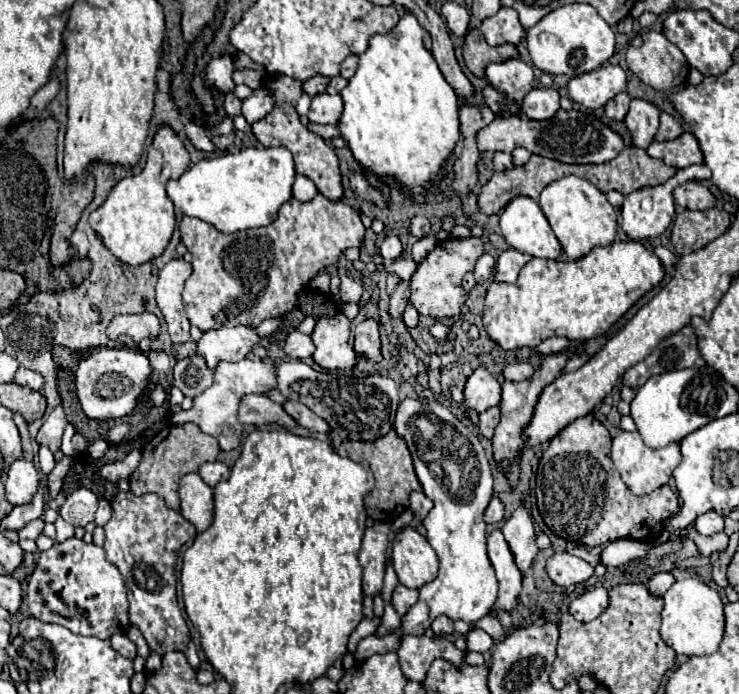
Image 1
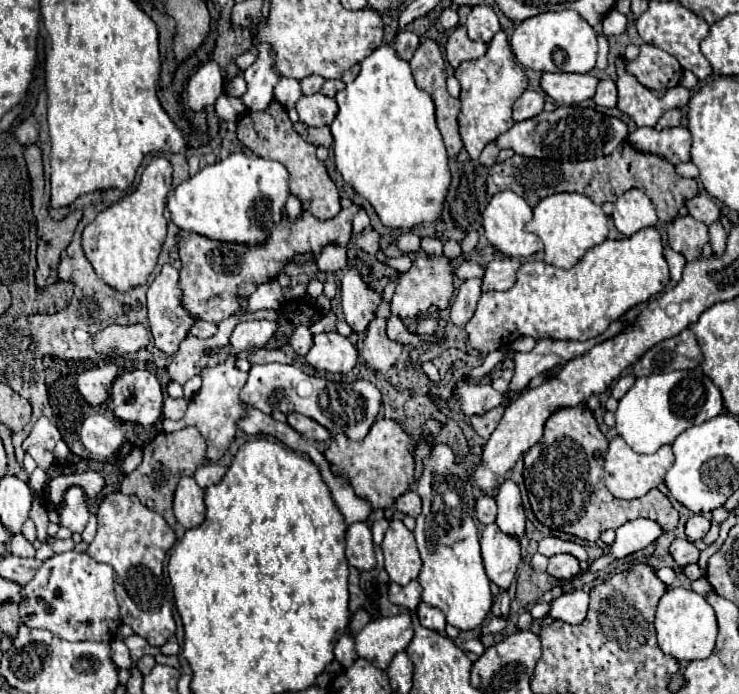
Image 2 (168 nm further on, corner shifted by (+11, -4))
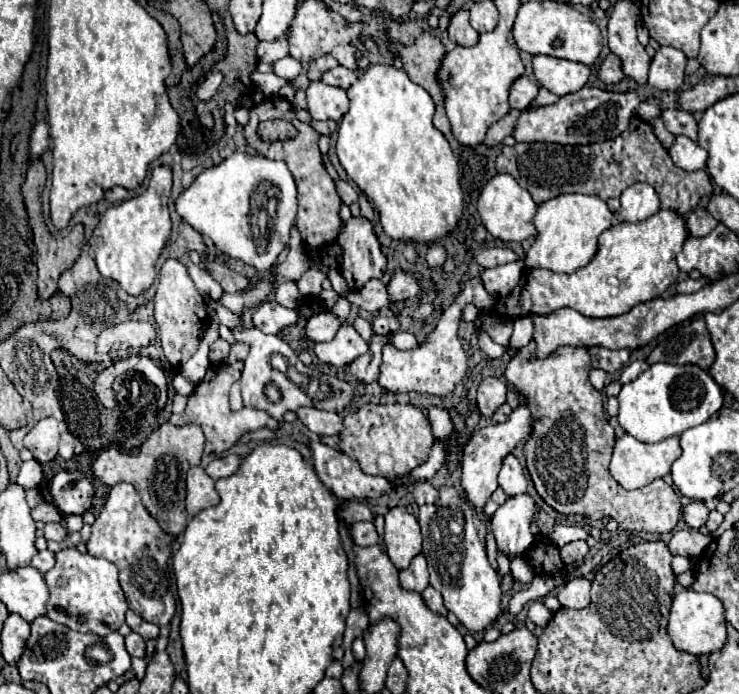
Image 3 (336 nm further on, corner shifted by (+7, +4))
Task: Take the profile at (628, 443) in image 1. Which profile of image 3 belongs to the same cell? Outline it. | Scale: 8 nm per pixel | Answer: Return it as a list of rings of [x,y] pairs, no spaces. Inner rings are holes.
[[[624,434],[622,438],[616,440],[612,462],[610,462],[610,474],[626,490],[636,490],[636,488],[642,488],[642,486],[650,484],[656,478],[664,478],[670,472],[672,462],[680,454],[682,454],[682,448],[680,448],[678,436],[666,438],[666,440],[656,442],[656,444],[644,444],[644,442],[638,442],[636,438],[632,438],[630,434]]]

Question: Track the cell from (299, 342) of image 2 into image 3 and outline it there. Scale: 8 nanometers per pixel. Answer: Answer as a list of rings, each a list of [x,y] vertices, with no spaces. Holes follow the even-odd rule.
[[[320,312],[316,316],[312,316],[306,324],[306,336],[312,342],[328,342],[336,336],[338,328],[344,324],[342,318],[334,316],[332,312]]]

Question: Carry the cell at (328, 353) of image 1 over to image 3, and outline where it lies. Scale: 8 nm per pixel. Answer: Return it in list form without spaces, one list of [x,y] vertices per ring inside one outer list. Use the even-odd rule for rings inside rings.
[[[348,324],[340,328],[334,340],[330,342],[320,342],[314,346],[316,356],[332,366],[348,366],[354,362],[358,356],[368,352],[368,344],[362,340],[362,336]]]

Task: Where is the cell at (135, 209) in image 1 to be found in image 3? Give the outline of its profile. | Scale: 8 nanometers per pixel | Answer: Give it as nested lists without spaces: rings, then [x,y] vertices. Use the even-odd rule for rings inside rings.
[[[158,166],[152,170],[148,190],[136,198],[110,206],[100,218],[90,246],[94,250],[94,260],[102,276],[116,280],[122,290],[130,296],[140,296],[148,290],[156,278],[156,260],[170,240],[172,222],[168,212],[168,198],[172,188],[172,172],[168,166]]]

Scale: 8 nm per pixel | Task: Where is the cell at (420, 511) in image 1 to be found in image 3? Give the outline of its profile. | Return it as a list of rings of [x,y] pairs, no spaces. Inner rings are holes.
[[[417,482],[412,486],[412,494],[416,498],[416,503],[418,506],[424,504],[435,504],[438,500],[438,492],[434,488],[432,482]]]

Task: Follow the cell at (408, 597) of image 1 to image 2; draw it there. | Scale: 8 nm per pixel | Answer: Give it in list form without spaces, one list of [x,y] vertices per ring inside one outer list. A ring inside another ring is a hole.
[[[412,580],[408,586],[390,584],[388,586],[388,598],[390,598],[392,604],[414,612],[420,604],[420,584],[418,584],[418,580]]]

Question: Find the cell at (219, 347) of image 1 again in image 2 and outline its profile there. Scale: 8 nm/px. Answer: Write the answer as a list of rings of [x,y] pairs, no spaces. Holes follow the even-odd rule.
[[[268,320],[240,322],[228,340],[230,356],[238,356],[240,352],[248,352],[252,348],[262,348],[272,338],[274,332],[276,332],[276,322]]]

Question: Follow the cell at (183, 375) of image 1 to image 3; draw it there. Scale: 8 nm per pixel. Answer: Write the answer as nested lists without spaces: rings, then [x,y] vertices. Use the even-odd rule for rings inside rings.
[[[288,281],[277,287],[274,298],[278,304],[282,304],[286,308],[296,308],[302,300],[302,294],[294,282]]]

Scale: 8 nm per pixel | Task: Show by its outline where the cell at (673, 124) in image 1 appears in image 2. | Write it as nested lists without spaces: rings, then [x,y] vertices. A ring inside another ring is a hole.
[[[678,108],[668,110],[668,112],[664,112],[664,114],[662,114],[662,118],[658,120],[658,124],[656,124],[654,128],[656,128],[656,130],[664,130],[664,128],[678,126],[678,124],[680,124],[680,118],[682,118],[682,114],[680,114],[680,110],[678,110]]]

